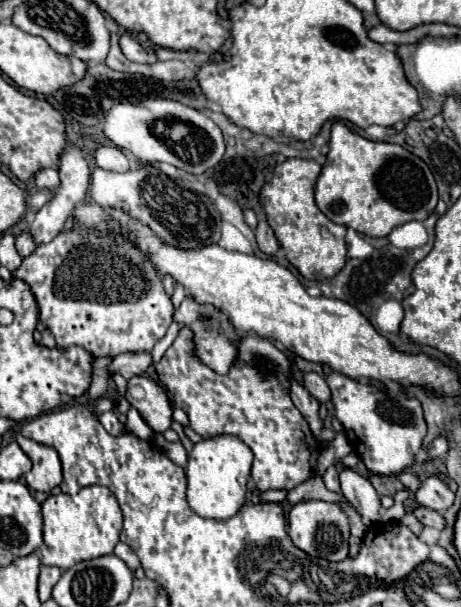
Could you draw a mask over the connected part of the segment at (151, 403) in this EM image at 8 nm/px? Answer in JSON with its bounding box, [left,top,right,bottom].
[124,375,172,433]

